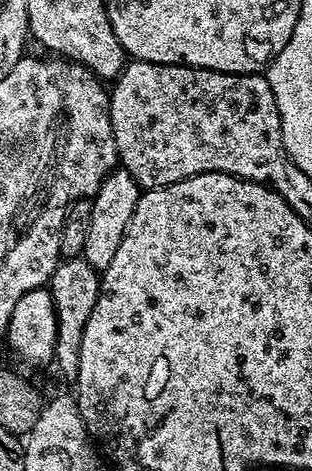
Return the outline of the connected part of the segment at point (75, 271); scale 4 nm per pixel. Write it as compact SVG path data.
M82 257L78 259L61 258L60 264L54 269L47 290L53 297L54 313L57 314L57 339L54 345L54 366L60 370L60 375L68 381L75 380L78 373L78 361L82 353L82 333L86 329L86 321L90 321L90 313L94 313L94 301L98 301L100 292L101 272L96 271Z

